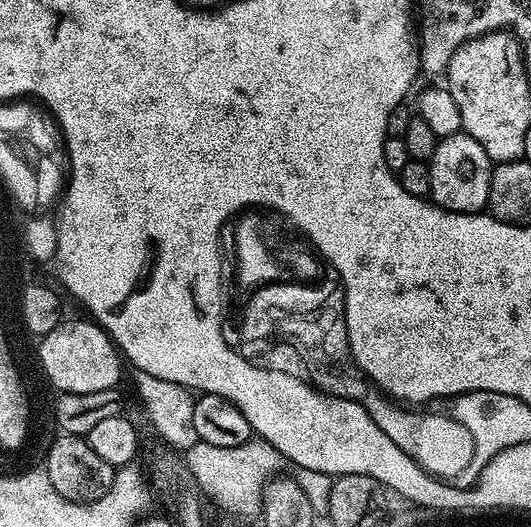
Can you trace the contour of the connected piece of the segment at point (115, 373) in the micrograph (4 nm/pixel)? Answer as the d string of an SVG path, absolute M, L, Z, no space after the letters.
M74 319L71 323L63 321L40 340L44 347L40 357L46 360L48 373L54 375L55 382L62 383L62 393L96 393L100 389L119 386L123 356L114 346L114 340L97 323L83 319Z

